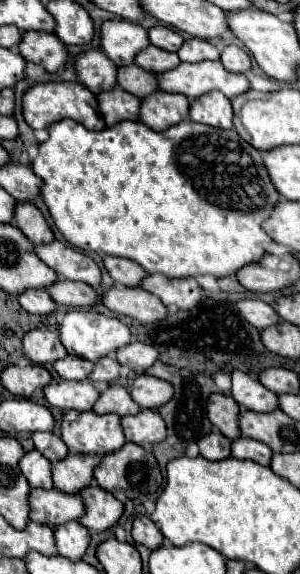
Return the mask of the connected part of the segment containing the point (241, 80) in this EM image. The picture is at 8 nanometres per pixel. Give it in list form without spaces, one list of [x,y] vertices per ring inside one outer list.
[[[220,61],[182,63],[172,71],[158,75],[158,85],[168,93],[182,93],[188,99],[198,99],[210,91],[222,91],[228,99],[234,99],[250,91],[250,81],[244,75],[230,73]]]

